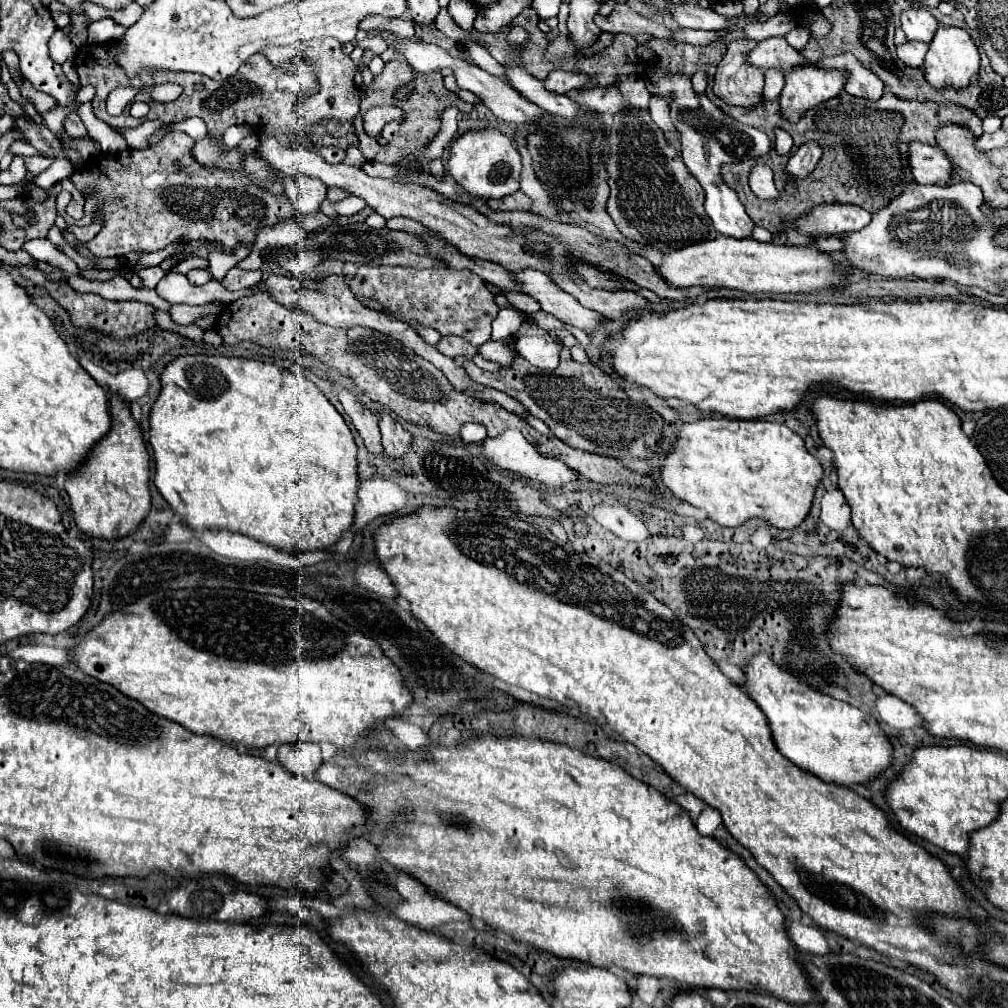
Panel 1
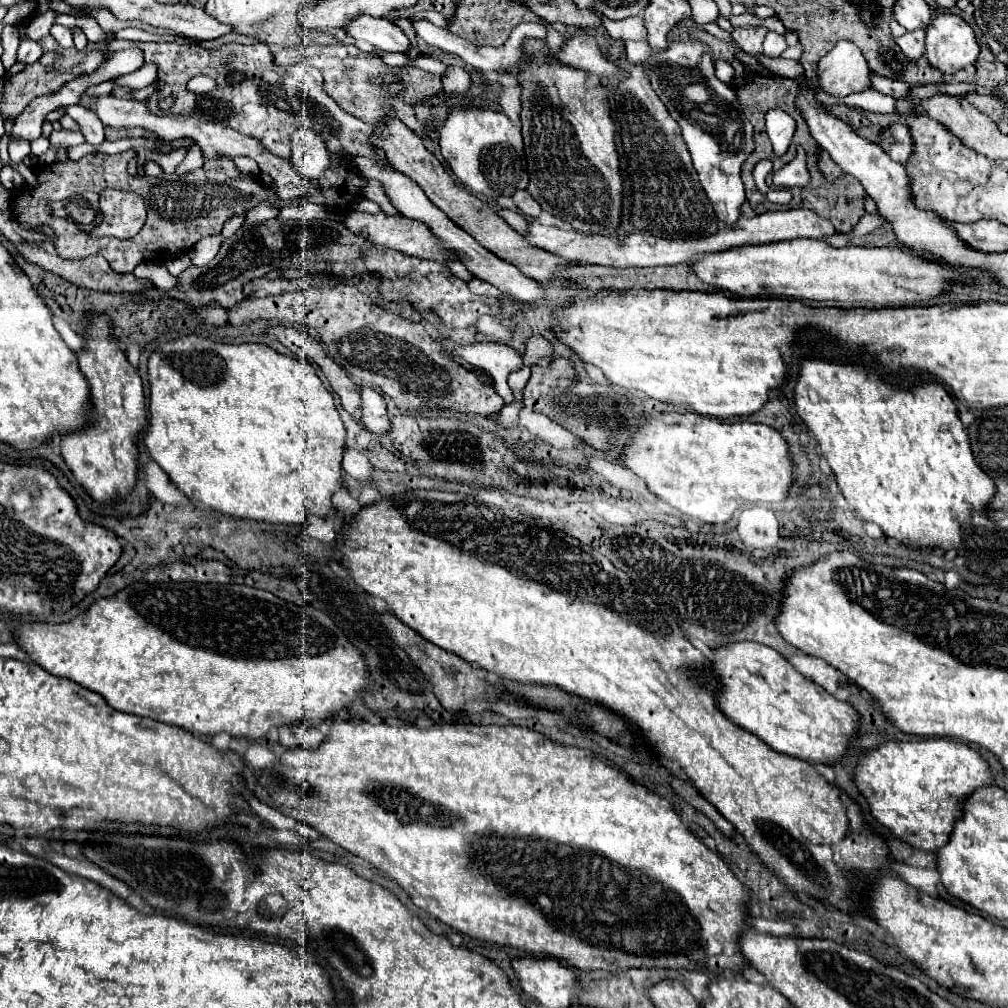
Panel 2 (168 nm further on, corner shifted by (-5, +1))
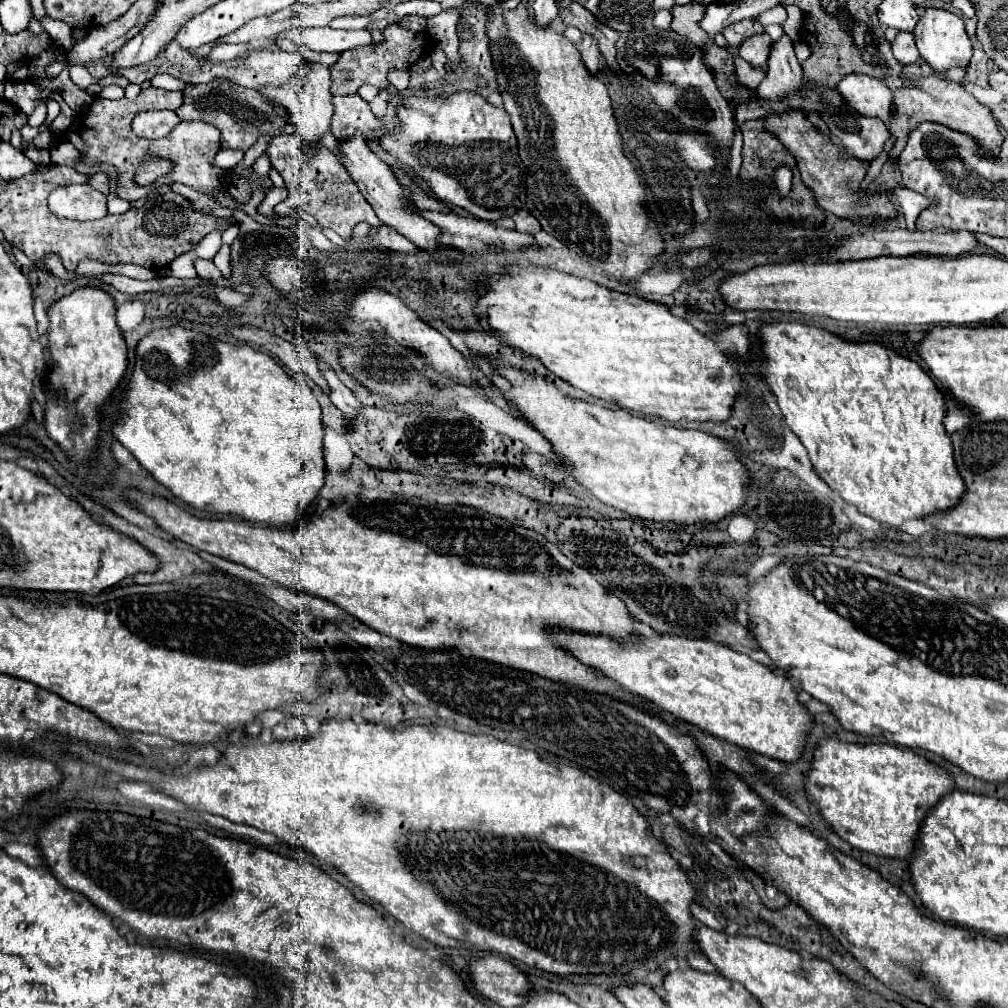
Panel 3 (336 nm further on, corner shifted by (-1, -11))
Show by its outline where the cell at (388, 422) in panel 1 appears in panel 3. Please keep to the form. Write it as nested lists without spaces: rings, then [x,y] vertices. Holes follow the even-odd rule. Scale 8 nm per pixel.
[[[315,355],[315,359],[317,359],[317,365],[319,365],[319,371],[321,371],[323,379],[327,381],[331,403],[333,403],[337,409],[341,409],[347,417],[353,417],[353,415],[361,409],[361,403],[355,399],[355,395],[351,393],[351,389],[347,389],[347,387],[339,381],[339,377],[335,375],[335,371],[333,371],[325,361],[321,361],[319,355]]]

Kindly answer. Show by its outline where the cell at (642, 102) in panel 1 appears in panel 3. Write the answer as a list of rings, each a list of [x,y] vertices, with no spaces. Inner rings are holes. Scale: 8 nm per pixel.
[[[583,35],[583,39],[577,43],[579,51],[583,53],[583,63],[591,73],[597,73],[597,63],[599,63],[599,45],[593,35]]]

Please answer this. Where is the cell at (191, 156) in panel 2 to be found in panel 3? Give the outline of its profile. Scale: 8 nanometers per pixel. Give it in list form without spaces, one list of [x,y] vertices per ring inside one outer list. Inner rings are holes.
[[[220,149],[215,156],[213,164],[216,167],[231,169],[244,157],[244,152],[240,150]]]

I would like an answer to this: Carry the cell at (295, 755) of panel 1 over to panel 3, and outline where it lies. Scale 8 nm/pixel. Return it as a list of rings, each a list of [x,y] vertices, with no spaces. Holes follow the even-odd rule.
[[[289,715],[285,721],[277,723],[273,727],[273,737],[279,741],[291,741],[291,739],[309,739],[309,731],[301,717]]]

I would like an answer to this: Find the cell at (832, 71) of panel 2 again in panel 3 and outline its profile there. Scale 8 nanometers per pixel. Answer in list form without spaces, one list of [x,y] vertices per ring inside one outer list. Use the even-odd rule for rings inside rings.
[[[847,75],[839,85],[839,93],[849,101],[855,111],[865,117],[879,117],[885,123],[893,115],[893,93],[879,79],[871,79],[867,75]]]

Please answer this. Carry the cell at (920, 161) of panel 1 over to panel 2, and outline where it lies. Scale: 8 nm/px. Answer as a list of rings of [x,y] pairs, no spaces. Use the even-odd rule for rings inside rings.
[[[895,123],[891,125],[883,135],[879,145],[887,151],[887,155],[891,155],[893,161],[897,163],[909,163],[911,155],[915,153],[915,143],[911,137],[911,131],[905,123]]]

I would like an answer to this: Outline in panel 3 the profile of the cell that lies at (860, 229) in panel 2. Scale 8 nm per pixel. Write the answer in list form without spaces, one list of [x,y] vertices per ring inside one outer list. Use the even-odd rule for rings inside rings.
[[[931,75],[931,77],[905,81],[893,95],[895,95],[897,113],[895,113],[895,117],[889,119],[889,131],[897,137],[897,140],[889,152],[890,161],[897,161],[907,143],[909,131],[913,131],[923,121],[935,121],[935,123],[941,123],[955,131],[965,131],[967,135],[975,137],[985,149],[989,149],[993,153],[993,157],[999,159],[999,147],[1003,141],[1003,133],[995,125],[991,111],[985,105],[981,105],[971,93],[967,93],[961,83]]]

